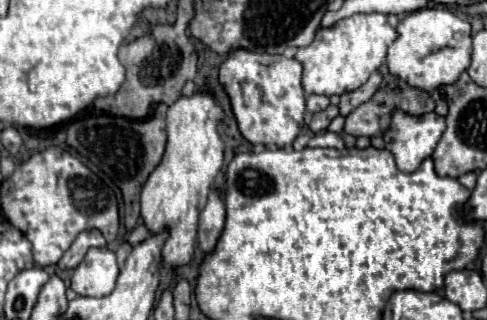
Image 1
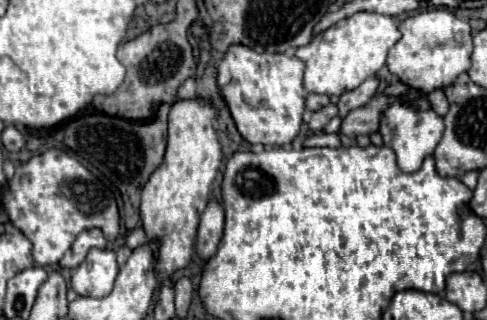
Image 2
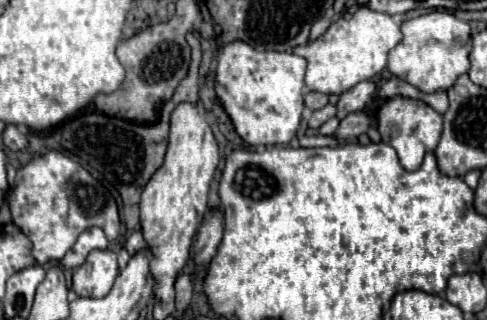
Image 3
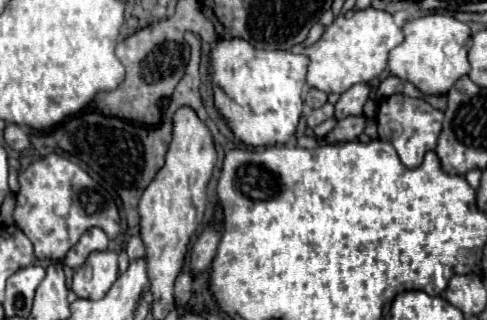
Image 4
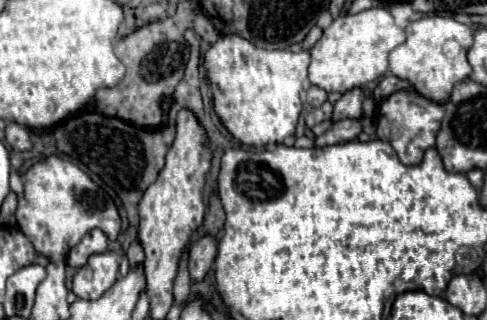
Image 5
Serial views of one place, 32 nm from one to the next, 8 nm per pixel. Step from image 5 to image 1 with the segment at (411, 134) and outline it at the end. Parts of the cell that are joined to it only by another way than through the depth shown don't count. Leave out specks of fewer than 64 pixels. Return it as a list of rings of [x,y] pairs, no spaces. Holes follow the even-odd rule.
[[[394,108],[390,126],[384,130],[382,138],[386,148],[394,154],[396,166],[402,172],[414,172],[422,160],[434,152],[444,128],[444,118],[434,112],[416,118]]]

